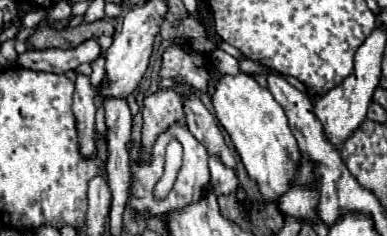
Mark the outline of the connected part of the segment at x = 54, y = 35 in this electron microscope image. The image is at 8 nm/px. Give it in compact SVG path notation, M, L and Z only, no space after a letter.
M98 20L92 24L80 24L76 28L68 28L68 30L54 30L52 26L42 26L38 30L34 30L34 34L28 38L28 48L30 50L46 50L46 48L76 48L78 44L82 44L82 40L90 40L90 38L98 38L102 34L106 36L114 36L114 26L106 20Z

